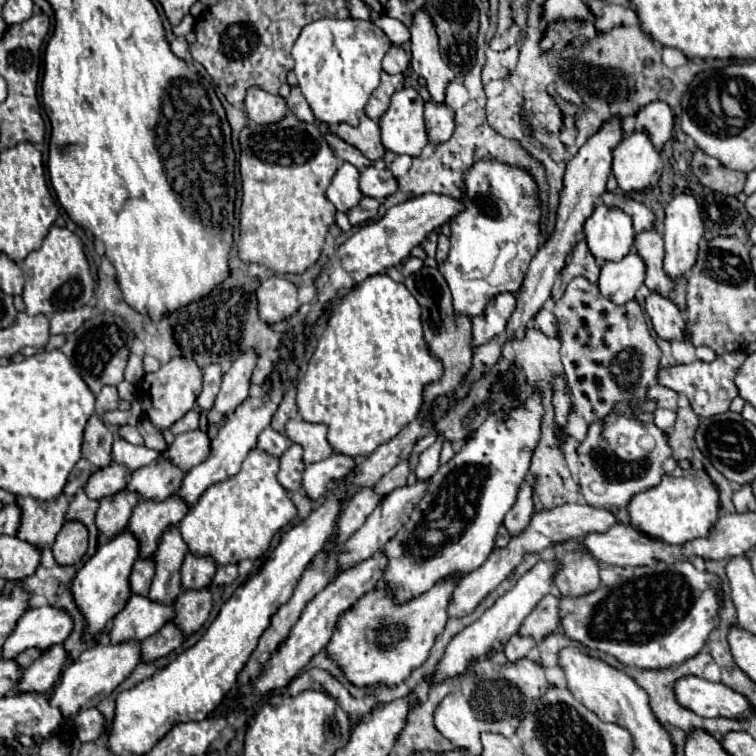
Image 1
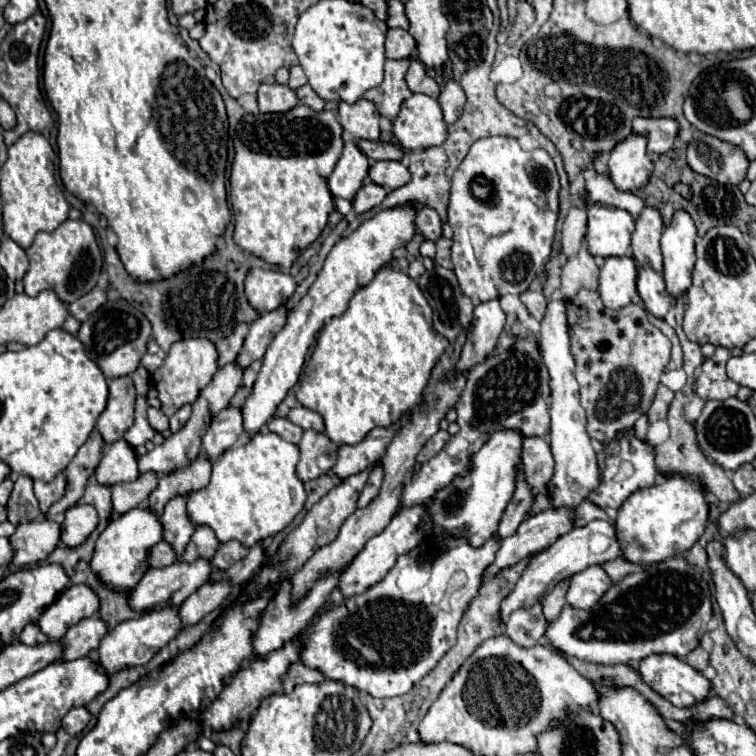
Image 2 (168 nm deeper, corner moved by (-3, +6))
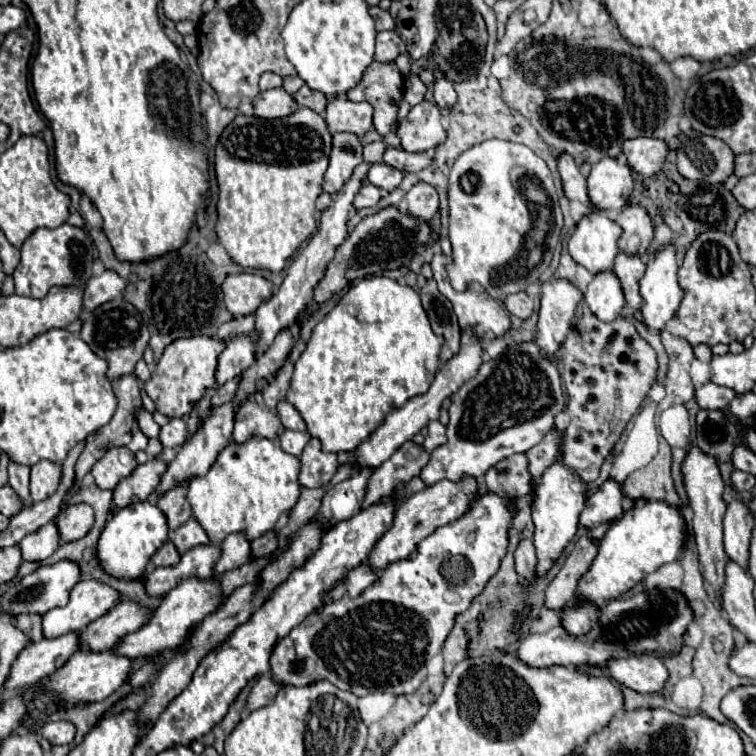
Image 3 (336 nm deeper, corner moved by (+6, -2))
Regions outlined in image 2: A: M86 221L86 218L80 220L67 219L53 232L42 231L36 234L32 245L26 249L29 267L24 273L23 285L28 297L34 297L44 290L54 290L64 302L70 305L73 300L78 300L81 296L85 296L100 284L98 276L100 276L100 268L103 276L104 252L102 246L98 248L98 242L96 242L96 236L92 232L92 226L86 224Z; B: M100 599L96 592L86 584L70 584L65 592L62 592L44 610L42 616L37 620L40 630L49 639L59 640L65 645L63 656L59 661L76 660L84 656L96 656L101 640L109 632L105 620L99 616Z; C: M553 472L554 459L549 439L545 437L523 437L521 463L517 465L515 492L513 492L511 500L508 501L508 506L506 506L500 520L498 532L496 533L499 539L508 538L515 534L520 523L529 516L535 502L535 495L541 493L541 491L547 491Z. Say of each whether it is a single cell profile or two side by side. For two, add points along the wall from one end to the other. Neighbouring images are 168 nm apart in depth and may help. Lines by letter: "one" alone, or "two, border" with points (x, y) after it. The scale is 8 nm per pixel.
A: one
B: two, border (98, 615), (83, 617), (62, 638)
C: two, border (521, 463), (526, 480), (534, 495)

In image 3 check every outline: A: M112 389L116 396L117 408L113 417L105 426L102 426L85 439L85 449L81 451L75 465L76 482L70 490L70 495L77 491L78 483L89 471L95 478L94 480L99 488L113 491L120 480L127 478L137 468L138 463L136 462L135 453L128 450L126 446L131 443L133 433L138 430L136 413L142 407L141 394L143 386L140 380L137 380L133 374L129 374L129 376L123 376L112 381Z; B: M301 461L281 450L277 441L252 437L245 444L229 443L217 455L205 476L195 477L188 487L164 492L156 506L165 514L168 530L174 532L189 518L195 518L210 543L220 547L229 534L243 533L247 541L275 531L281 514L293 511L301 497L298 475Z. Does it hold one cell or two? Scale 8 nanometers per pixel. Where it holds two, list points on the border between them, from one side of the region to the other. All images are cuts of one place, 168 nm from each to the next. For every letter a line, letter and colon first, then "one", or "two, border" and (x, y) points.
A: two, border (125, 447), (111, 447), (90, 470)
B: two, border (188, 487), (185, 499), (190, 506), (192, 516)

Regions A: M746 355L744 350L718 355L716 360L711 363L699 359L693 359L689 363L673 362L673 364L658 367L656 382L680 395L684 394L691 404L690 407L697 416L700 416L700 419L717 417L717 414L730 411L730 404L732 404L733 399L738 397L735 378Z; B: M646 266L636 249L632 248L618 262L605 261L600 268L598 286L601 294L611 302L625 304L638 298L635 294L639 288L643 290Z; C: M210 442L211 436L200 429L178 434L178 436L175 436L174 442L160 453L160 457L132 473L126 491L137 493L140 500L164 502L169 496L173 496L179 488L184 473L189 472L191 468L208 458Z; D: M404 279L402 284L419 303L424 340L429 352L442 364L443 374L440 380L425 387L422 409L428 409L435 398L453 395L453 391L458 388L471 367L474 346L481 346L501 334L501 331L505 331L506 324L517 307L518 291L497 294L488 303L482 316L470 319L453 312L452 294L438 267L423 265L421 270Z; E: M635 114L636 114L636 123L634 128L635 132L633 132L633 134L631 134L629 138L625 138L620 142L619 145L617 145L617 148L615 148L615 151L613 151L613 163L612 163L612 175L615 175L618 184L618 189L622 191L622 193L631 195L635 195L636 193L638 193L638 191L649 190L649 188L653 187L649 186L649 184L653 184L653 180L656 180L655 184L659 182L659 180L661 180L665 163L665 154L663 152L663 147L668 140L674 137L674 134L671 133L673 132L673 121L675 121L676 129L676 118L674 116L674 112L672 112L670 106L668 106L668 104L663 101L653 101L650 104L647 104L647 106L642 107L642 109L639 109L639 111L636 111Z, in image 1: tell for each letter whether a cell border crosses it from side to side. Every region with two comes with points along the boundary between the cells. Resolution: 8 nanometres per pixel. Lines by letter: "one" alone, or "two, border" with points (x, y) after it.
A: one
B: one
C: two, border (160, 457), (170, 461), (184, 472)
D: two, border (471, 319), (471, 345), (473, 347)
E: two, border (635, 131), (643, 131), (650, 141), (662, 151)

